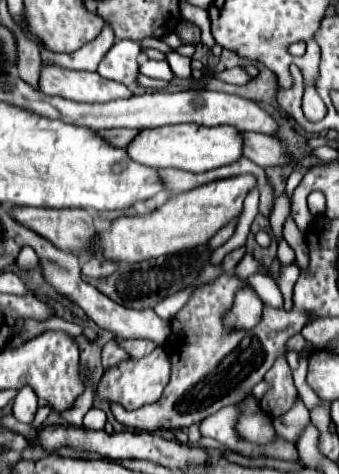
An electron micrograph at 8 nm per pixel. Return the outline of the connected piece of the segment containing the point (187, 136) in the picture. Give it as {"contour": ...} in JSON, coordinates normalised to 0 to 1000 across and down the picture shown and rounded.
{"contour":[[[490,264],[454,272],[419,272],[378,306],[372,323],[401,344],[466,357],[537,357],[560,365],[602,365],[678,348],[714,331],[714,289],[702,272],[649,264],[649,268],[590,268],[590,264]]]}

